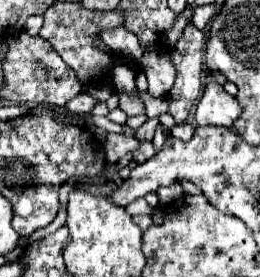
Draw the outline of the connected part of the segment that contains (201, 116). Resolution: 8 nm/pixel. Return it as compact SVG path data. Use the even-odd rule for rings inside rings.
M206 69L206 87L204 95L196 109L198 125L214 125L214 127L230 127L238 115L242 113L238 101L224 91L220 83L216 83L214 75Z

